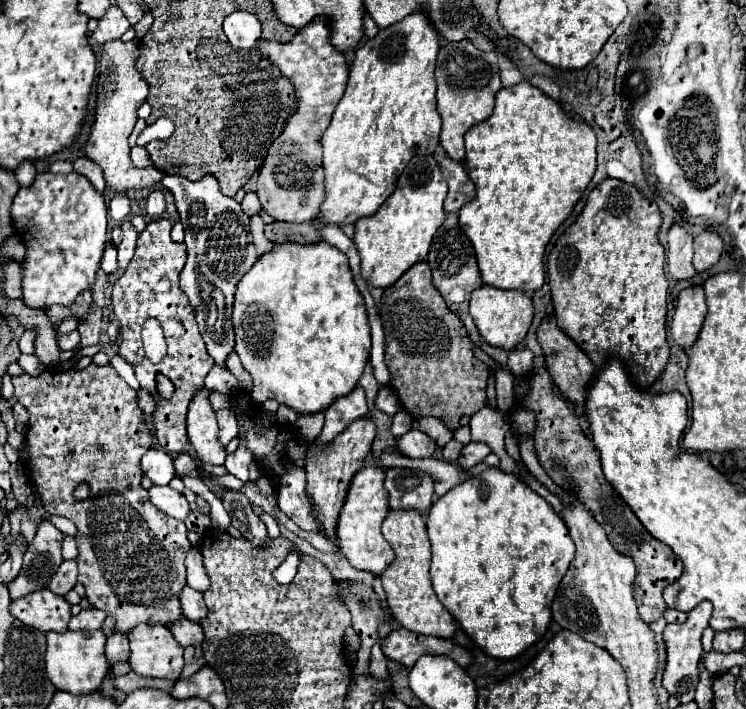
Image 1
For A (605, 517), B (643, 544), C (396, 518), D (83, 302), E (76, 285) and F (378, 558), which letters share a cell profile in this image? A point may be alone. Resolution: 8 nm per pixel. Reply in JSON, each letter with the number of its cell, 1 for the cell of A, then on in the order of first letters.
{"A":1,"B":1,"C":2,"D":3,"E":4,"F":5}

